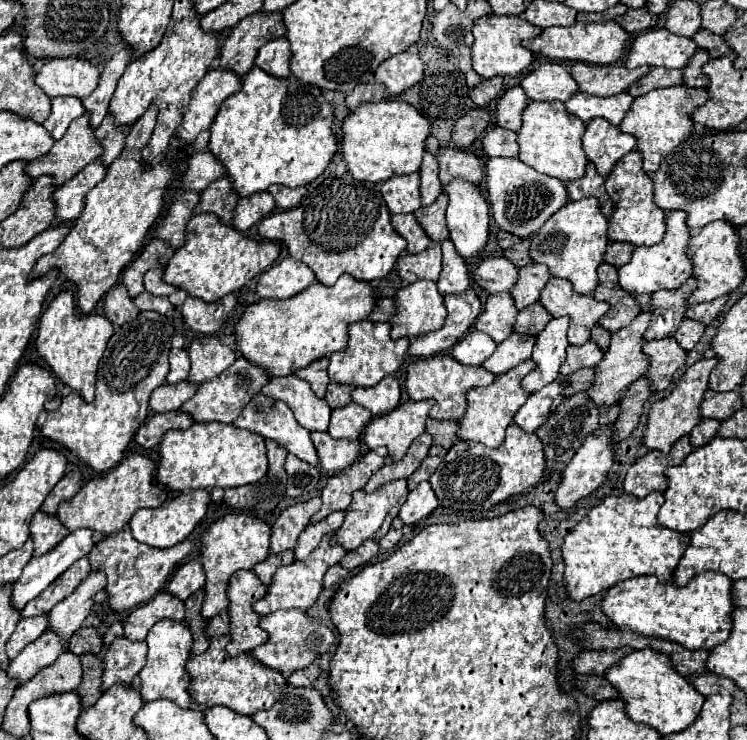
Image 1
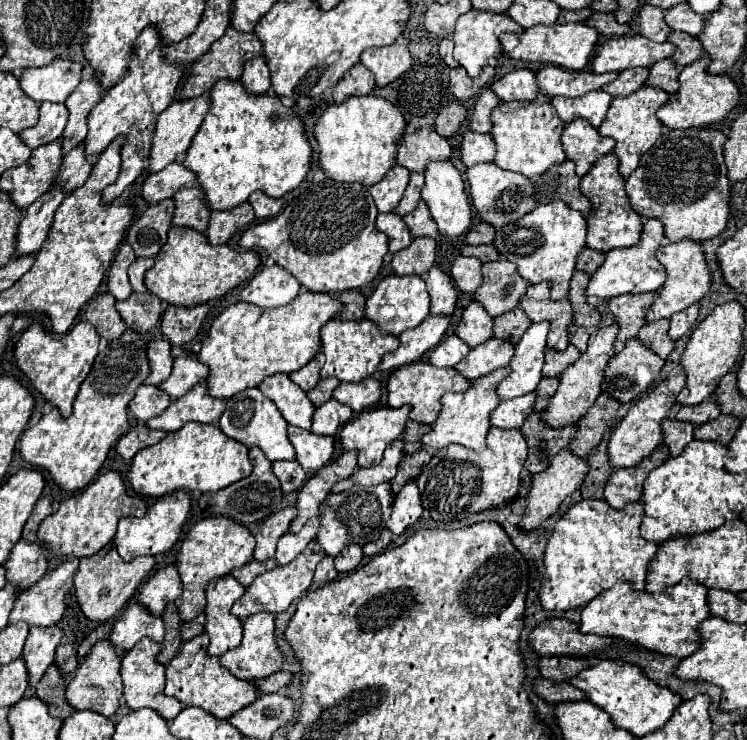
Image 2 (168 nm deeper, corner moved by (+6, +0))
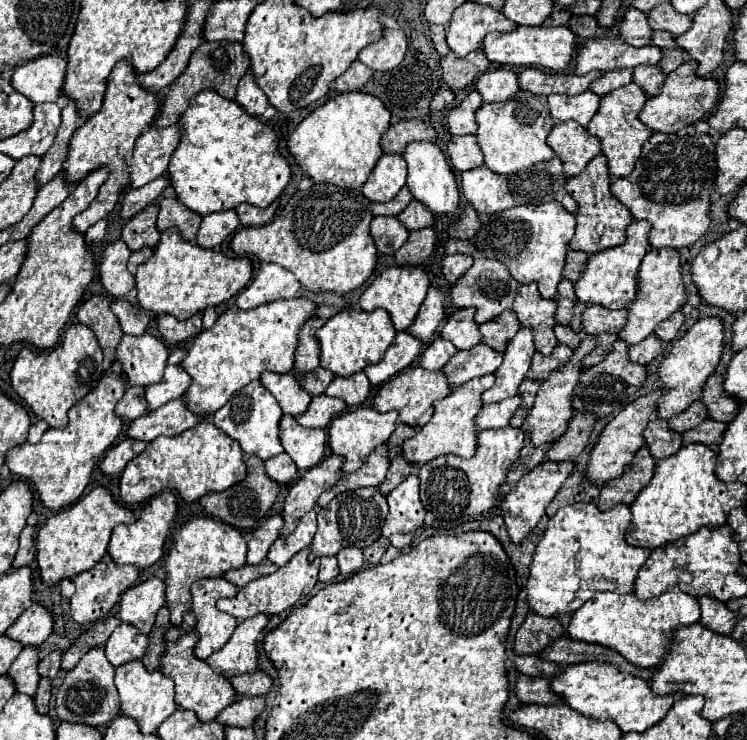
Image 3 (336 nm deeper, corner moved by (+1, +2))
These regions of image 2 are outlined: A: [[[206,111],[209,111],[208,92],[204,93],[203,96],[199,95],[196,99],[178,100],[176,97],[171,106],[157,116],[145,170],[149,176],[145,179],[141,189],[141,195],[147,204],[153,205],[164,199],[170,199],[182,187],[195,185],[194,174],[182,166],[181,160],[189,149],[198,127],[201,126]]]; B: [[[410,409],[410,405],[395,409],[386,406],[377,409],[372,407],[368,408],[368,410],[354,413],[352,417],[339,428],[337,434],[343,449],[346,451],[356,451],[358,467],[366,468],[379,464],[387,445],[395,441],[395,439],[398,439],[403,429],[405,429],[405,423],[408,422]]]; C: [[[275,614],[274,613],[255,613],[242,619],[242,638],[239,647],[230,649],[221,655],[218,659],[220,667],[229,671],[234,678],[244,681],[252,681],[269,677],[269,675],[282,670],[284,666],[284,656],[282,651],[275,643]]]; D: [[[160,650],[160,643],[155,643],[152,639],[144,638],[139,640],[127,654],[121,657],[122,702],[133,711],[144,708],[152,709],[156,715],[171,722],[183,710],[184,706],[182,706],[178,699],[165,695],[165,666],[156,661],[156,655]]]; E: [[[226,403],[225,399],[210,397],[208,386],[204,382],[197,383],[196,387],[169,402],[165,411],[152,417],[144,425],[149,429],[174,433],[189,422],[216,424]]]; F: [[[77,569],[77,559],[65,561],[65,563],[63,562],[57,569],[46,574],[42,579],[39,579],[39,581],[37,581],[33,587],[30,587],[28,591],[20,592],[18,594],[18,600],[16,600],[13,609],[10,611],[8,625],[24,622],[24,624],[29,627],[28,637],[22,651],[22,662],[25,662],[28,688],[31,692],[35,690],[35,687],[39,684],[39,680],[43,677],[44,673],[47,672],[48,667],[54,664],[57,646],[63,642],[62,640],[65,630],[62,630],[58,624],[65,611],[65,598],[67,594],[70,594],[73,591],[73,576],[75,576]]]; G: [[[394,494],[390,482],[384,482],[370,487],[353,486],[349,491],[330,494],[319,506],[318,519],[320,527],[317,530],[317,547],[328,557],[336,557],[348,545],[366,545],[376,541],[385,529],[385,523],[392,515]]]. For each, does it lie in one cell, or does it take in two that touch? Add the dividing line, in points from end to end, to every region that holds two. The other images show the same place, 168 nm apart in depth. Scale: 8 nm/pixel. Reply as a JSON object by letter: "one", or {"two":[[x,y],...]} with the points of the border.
{"A":{"two":[[180,161],[170,162],[162,169],[149,174]]},"B":"one","C":"one","D":"one","E":"one","F":{"two":[[57,625],[34,625],[29,628]]},"G":"one"}

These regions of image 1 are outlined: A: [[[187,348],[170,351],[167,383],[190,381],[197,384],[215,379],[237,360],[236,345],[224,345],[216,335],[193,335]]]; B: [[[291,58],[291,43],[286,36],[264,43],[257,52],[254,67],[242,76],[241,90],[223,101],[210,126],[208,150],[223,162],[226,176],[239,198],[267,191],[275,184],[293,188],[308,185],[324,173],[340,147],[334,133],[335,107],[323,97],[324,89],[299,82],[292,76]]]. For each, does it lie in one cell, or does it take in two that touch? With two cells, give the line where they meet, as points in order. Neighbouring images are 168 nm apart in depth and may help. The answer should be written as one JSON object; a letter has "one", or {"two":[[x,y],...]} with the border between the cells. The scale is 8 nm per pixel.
{"A":{"two":[[187,348],[190,364],[188,380]]},"B":{"two":[[254,66],[259,66],[266,72],[282,78],[288,75],[291,76]]}}

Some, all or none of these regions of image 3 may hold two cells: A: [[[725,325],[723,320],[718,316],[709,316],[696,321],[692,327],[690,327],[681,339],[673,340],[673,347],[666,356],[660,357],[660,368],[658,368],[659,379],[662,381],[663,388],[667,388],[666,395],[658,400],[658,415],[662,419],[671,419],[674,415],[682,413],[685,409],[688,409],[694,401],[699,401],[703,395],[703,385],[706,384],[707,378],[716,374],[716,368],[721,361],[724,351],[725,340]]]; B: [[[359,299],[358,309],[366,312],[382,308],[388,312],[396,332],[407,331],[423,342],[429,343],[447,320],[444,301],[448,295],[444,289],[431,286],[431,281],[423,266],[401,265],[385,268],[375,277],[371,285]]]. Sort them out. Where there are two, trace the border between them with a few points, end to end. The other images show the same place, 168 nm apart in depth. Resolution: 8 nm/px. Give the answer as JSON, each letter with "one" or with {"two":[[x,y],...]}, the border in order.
{"A":"one","B":{"two":[[431,286],[421,302],[413,323],[407,330]]}}

